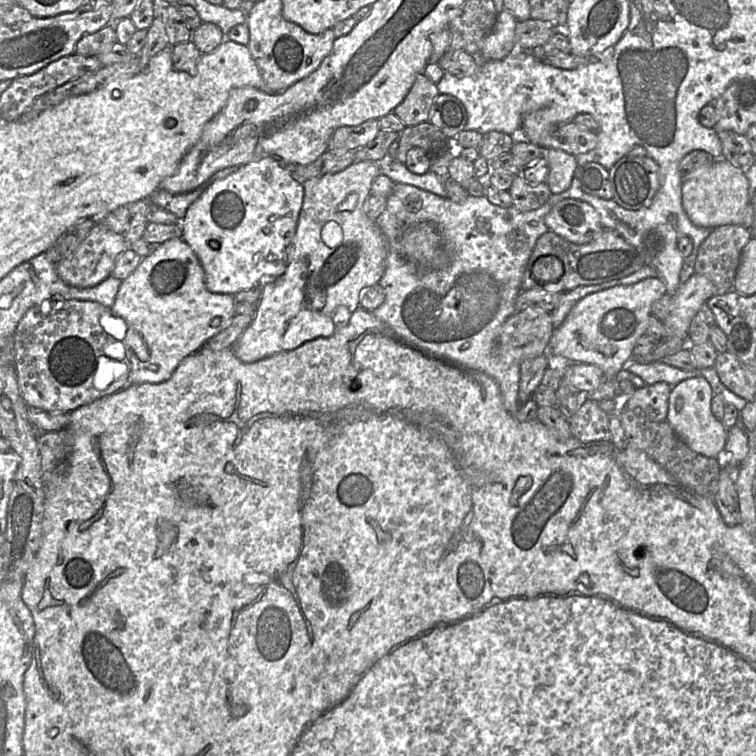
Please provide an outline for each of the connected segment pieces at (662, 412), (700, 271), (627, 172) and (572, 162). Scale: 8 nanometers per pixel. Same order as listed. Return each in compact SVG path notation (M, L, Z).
M658 382L636 389L625 404L626 409L651 422L666 421L671 387Z
M740 225L712 229L698 249L694 273L709 279L718 295L732 291L742 250L752 238L751 231Z
M622 157L609 169L613 198L621 207L648 207L660 188L660 168L650 157Z
M545 149L549 173L546 180L552 194L567 190L577 169L575 157L560 149Z

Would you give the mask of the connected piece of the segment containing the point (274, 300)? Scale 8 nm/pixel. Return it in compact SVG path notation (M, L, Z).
M379 161L356 162L342 172L324 175L320 178L310 179L302 183L304 200L300 211L296 233L289 247L289 265L285 273L275 279L265 279L261 284L261 297L258 301L252 322L245 328L237 342L230 349L235 356L244 363L253 363L280 353L292 351L301 345L317 338L328 338L337 329L343 328L349 322L352 313L360 308L360 296L366 288L379 283L384 274L388 254L388 242L376 222L371 221L364 212L364 203L371 194L371 184L380 175Z

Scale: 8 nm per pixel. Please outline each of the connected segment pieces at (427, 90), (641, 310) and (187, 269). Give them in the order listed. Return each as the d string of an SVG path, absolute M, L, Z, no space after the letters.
M421 72L417 75L409 93L395 107L393 113L406 127L428 122L432 104L439 94L436 84Z
M658 277L646 278L632 285L611 287L582 299L554 330L551 350L572 363L598 366L606 378L614 378L633 357L637 340L645 333L652 305L666 294Z
M182 239L165 241L155 252L143 258L138 268L122 281L110 311L137 332L149 353L149 360L141 361L126 344L130 363L127 385L167 381L185 358L205 347L211 338L230 324L235 315L234 295L212 293L206 288L204 270L193 250Z

